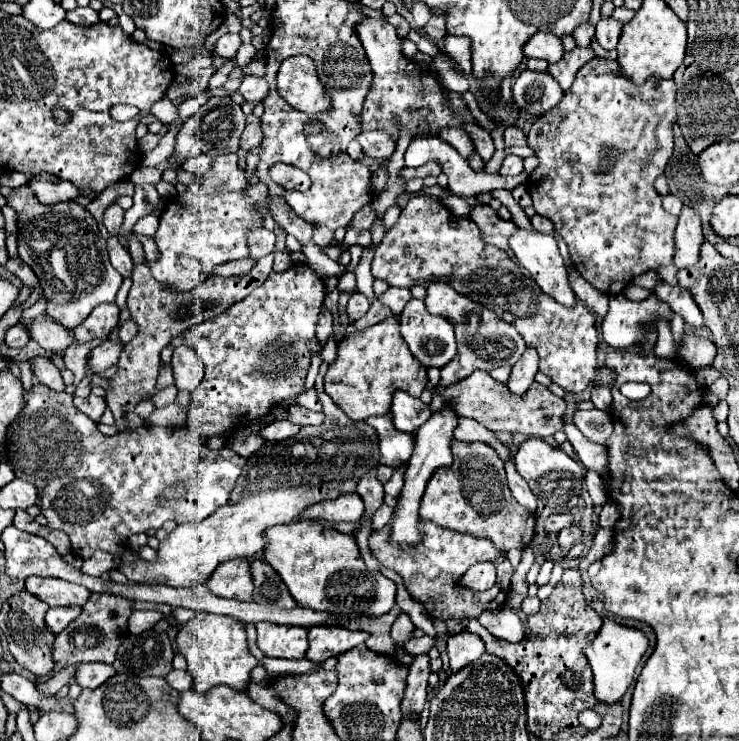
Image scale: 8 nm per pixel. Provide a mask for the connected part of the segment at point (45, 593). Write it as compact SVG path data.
M31 576L25 580L25 590L47 602L49 606L83 606L89 598L89 590L79 584L71 584L59 578Z

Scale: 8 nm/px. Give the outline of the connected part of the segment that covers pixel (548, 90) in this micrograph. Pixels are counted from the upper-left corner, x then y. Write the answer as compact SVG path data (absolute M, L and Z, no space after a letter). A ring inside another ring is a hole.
M523 70L511 90L519 110L529 112L531 116L541 116L543 112L555 108L563 98L563 90L557 80L547 72Z

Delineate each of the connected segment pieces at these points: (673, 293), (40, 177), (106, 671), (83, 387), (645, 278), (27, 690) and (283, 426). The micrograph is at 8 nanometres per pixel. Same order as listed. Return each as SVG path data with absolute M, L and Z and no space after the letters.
M661 282L659 288L655 288L655 296L659 300L667 302L673 308L673 312L683 316L683 320L689 326L693 326L693 328L705 328L703 314L699 312L699 306L691 298L691 294L687 294L685 288L681 288L681 286L669 286L667 282Z
M37 174L31 178L29 186L33 188L35 196L41 204L57 204L57 202L69 202L81 196L79 188L67 180L59 180L51 174Z
M99 662L79 664L75 670L75 682L81 688L99 688L113 674L115 674L115 670L111 664L99 664Z
M87 366L87 376L85 376L85 378L83 378L83 380L81 380L79 384L77 384L77 388L75 388L75 392L73 392L75 396L86 398L87 396L90 395L91 393L91 374L93 374L93 372L91 372L91 368Z
M645 272L643 276L637 276L635 280L633 280L633 284L637 284L637 286L641 286L641 288L647 288L647 290L653 290L657 284L661 282L661 276L659 276L659 272Z
M9 672L9 674L3 674L1 676L1 690L11 694L13 698L17 698L21 704L27 704L27 706L37 706L37 708L47 708L47 710L61 710L61 704L57 698L47 698L43 694L39 694L35 690L35 684L29 682L27 678L15 674L15 672Z
M279 420L279 422L273 422L273 424L265 426L257 434L267 442L279 442L279 440L287 440L287 438L295 436L295 432L299 432L299 428L301 426L297 426L297 424L289 422L289 420Z

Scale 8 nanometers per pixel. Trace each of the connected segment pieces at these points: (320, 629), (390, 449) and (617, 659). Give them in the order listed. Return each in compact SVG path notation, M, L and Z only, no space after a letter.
M315 626L309 628L309 650L305 658L319 664L331 656L339 656L351 650L353 646L363 644L367 638L369 634L363 630L353 632L337 626Z
M391 414L371 416L367 424L373 426L379 434L379 450L381 450L381 464L399 468L405 464L413 452L413 436L395 430L391 424Z
M609 618L603 620L603 626L597 632L595 640L583 650L589 660L589 666L593 668L593 674L595 674L595 696L601 702L613 704L613 702L621 700L621 696L627 692L629 684L633 682L635 668L637 668L641 656L647 652L647 648L649 648L649 638L643 630L617 624Z

